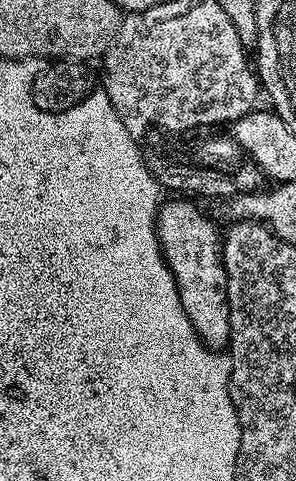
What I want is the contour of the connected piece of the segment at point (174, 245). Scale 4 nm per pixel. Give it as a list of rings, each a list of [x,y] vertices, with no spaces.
[[[171,197],[159,208],[155,219],[155,233],[159,237],[159,247],[167,262],[167,268],[173,273],[175,284],[181,297],[181,305],[187,314],[188,324],[195,330],[208,347],[223,349],[228,346],[231,338],[229,325],[229,305],[227,304],[227,274],[223,264],[223,240],[221,231],[215,228],[215,223],[207,219],[207,215],[198,207],[198,202],[187,197]]]

